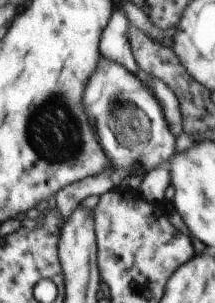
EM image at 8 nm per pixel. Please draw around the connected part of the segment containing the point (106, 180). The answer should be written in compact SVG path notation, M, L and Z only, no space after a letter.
M105 56L101 57L97 62L97 69L89 77L82 99L87 115L89 115L87 107L89 101L95 101L95 107L99 107L95 109L93 119L88 121L91 121L91 125L95 127L97 141L112 161L112 169L72 183L54 195L58 216L63 225L83 199L100 196L115 187L123 186L132 174L143 176L152 169L166 165L176 153L176 137L171 133L163 108L152 89L120 63L115 63Z

